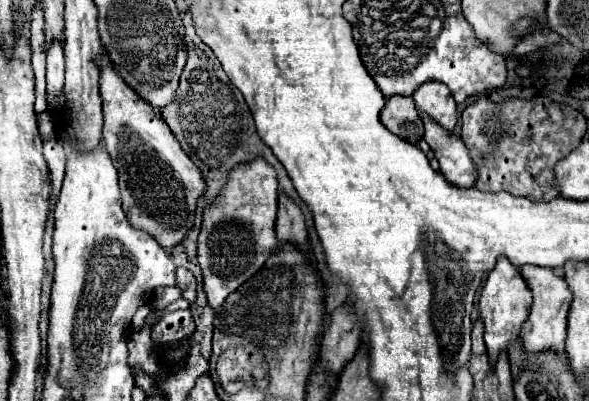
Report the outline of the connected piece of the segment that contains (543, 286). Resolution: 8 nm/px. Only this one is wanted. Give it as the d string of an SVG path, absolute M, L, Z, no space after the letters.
M525 264L521 268L521 274L523 274L523 278L527 280L527 284L533 292L531 314L521 328L525 354L537 354L537 352L543 352L543 350L553 350L553 352L557 352L559 356L565 358L567 356L565 354L567 312L569 312L569 306L573 302L573 292L569 290L567 280L563 278L563 274L557 274L557 270L553 270L553 268L541 268L541 266L529 266L529 264Z

